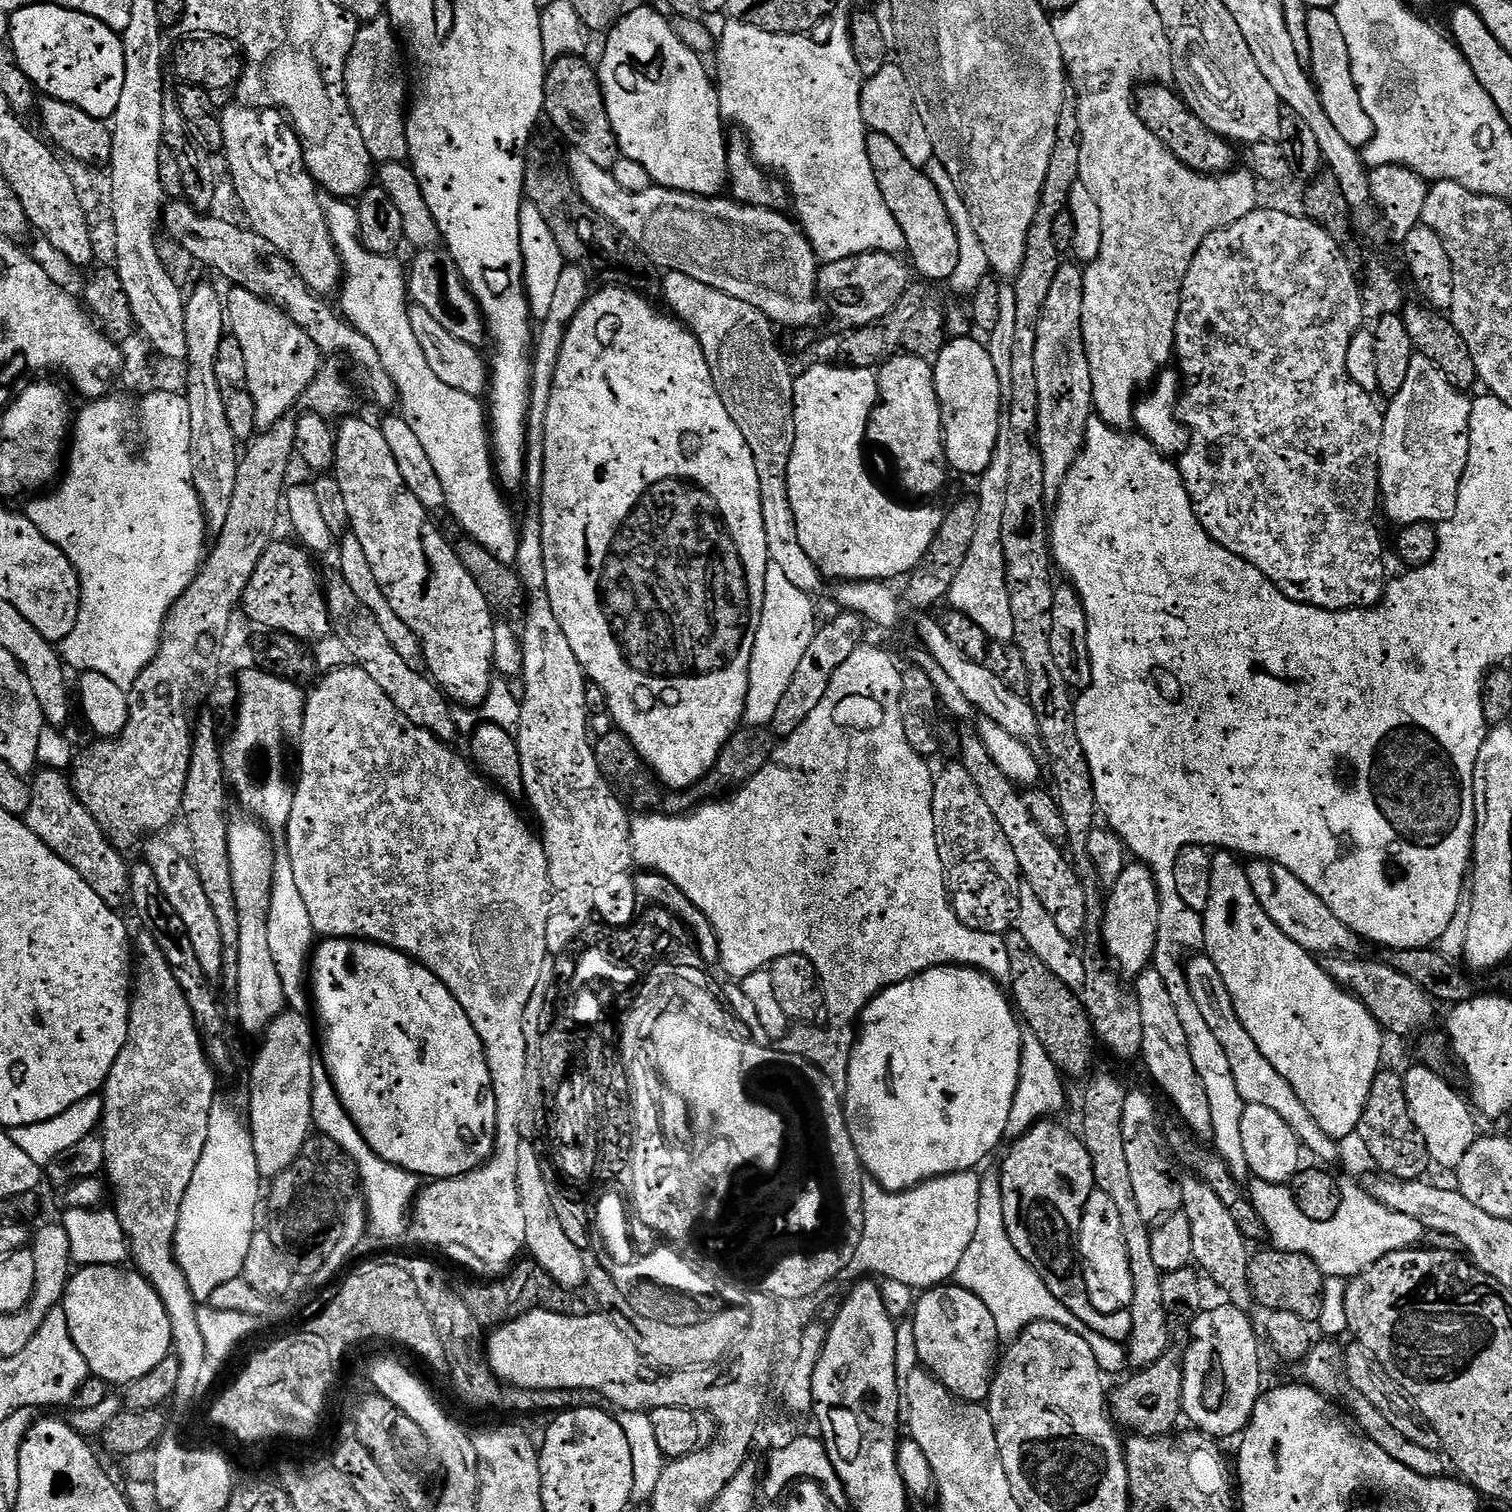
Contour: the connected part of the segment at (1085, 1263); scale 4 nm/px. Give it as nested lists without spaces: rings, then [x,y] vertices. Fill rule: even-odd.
[[[1095,1188],[1084,1207],[1084,1217],[1078,1237],[1078,1260],[1082,1265],[1088,1297],[1090,1302],[1094,1302],[1094,1310],[1102,1310],[1102,1314],[1125,1311],[1134,1298],[1134,1278],[1131,1277],[1118,1205],[1100,1188]]]

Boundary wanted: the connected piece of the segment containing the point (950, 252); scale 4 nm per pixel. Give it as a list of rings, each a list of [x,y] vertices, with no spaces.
[[[869,131],[866,152],[870,154],[870,166],[874,166],[874,178],[878,178],[878,190],[882,190],[886,206],[890,206],[898,226],[902,226],[904,246],[907,255],[912,255],[910,264],[915,275],[917,272],[917,277],[928,282],[951,281],[958,266],[958,234],[954,222],[950,222],[946,202],[942,202],[941,185],[935,184],[925,169],[914,166],[886,134]]]

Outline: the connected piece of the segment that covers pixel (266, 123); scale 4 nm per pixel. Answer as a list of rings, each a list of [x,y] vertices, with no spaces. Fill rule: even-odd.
[[[232,102],[228,109],[220,112],[220,121],[224,139],[222,152],[228,155],[228,172],[232,175],[236,196],[248,215],[247,223],[252,231],[274,242],[274,246],[292,263],[294,270],[298,270],[306,286],[310,286],[316,295],[327,297],[328,292],[335,293],[342,284],[340,255],[336,252],[330,226],[326,222],[325,201],[320,200],[321,189],[311,174],[306,149],[289,117],[279,107],[249,108],[239,102]]]

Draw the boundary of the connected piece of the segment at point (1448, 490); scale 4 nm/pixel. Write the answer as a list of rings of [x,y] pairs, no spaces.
[[[1419,354],[1413,355],[1410,362],[1410,370],[1406,374],[1404,383],[1395,389],[1392,405],[1386,408],[1384,412],[1384,437],[1380,443],[1378,453],[1378,467],[1380,469],[1380,496],[1382,497],[1382,512],[1389,516],[1396,523],[1396,526],[1413,524],[1414,522],[1426,522],[1427,524],[1441,525],[1445,520],[1454,518],[1456,507],[1458,506],[1458,490],[1460,489],[1460,480],[1466,470],[1468,461],[1468,451],[1470,442],[1468,441],[1468,431],[1470,430],[1470,410],[1472,409],[1472,400],[1469,399],[1463,391],[1448,379],[1442,369],[1436,368],[1434,362]]]

